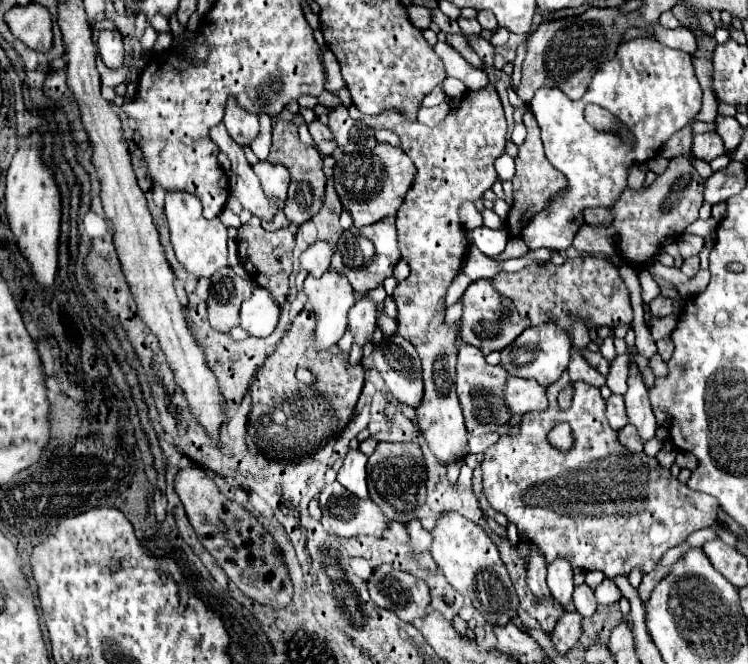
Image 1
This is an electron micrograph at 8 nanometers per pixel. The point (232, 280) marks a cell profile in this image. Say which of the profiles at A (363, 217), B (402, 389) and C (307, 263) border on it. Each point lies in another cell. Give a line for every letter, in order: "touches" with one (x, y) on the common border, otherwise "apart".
A: apart
B: apart
C: apart

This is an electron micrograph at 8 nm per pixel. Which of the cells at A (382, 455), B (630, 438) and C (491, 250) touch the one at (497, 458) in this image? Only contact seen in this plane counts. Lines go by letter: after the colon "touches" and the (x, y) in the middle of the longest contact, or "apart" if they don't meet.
A: apart
B: touches (624, 446)
C: apart

